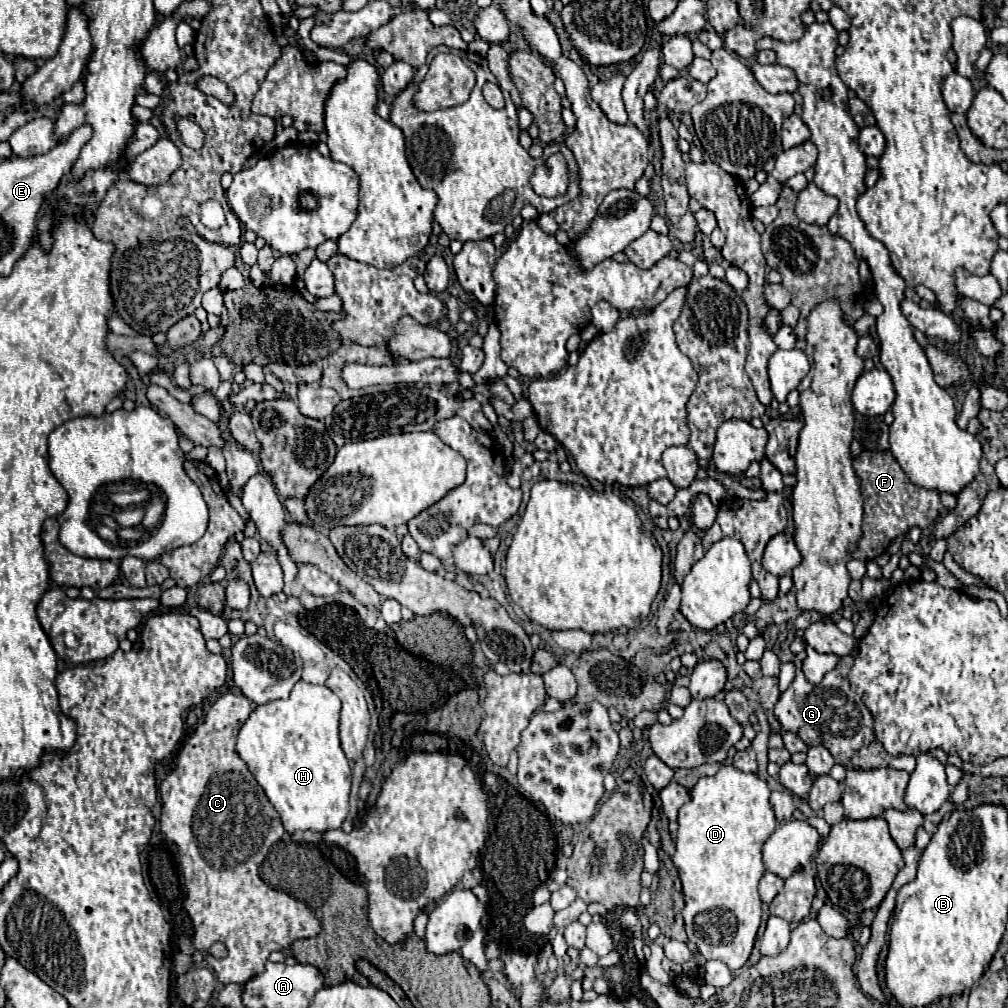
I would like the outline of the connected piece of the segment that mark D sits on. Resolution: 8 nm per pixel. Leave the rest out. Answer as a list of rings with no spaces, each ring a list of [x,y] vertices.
[[[722,766],[716,776],[700,778],[690,792],[690,802],[680,808],[676,851],[672,862],[682,880],[684,892],[684,922],[688,942],[694,942],[706,960],[720,960],[730,970],[738,970],[750,958],[756,932],[761,923],[762,901],[758,896],[758,882],[764,874],[762,844],[776,828],[776,818],[770,808],[770,788],[756,774],[740,772],[734,766]]]

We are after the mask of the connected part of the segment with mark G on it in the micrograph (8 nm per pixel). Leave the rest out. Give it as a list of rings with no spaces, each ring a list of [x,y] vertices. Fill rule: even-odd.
[[[806,652],[796,654],[796,678],[790,684],[790,688],[780,694],[780,700],[776,702],[774,714],[784,730],[790,730],[798,734],[808,746],[822,744],[830,750],[836,764],[842,764],[844,768],[882,768],[882,766],[896,766],[904,768],[904,762],[910,758],[894,758],[890,756],[884,746],[874,738],[874,718],[860,696],[856,696],[850,690],[848,684],[848,670],[854,662],[852,656],[840,658],[836,668],[824,676],[820,684],[810,684],[802,674],[802,660],[806,658]]]

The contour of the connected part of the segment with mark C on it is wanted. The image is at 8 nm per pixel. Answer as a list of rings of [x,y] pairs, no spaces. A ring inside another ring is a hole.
[[[232,692],[220,696],[210,706],[208,714],[200,720],[194,734],[184,742],[172,774],[168,774],[160,784],[160,830],[164,838],[178,848],[178,860],[186,884],[184,908],[196,930],[194,946],[198,950],[208,950],[216,942],[222,942],[226,946],[228,954],[224,958],[206,956],[206,962],[214,968],[218,980],[224,986],[230,982],[246,984],[252,976],[264,972],[264,964],[272,952],[280,952],[294,940],[312,938],[320,932],[320,922],[306,904],[288,896],[286,892],[270,888],[258,876],[260,864],[264,862],[270,846],[284,836],[284,828],[264,790],[258,786],[258,782],[234,750],[238,730],[248,720],[250,712],[252,702],[246,696]]]

